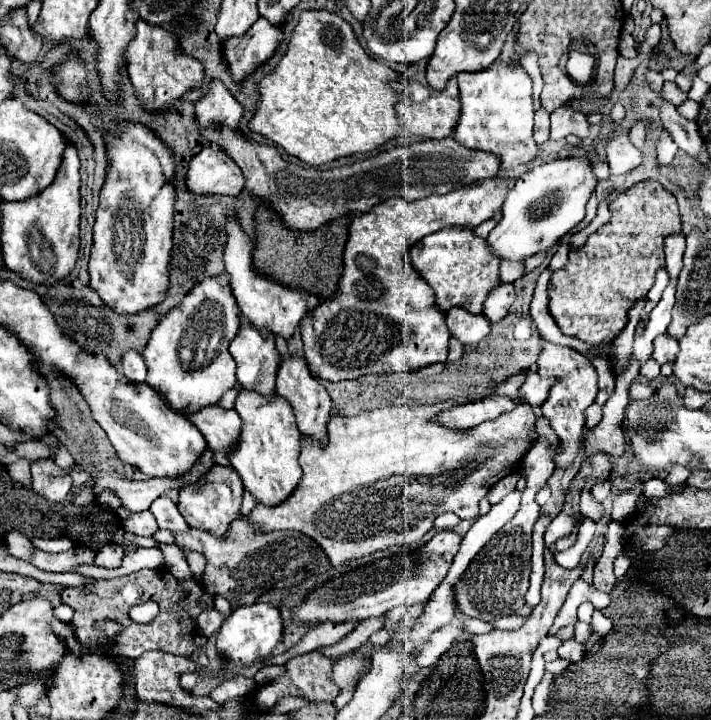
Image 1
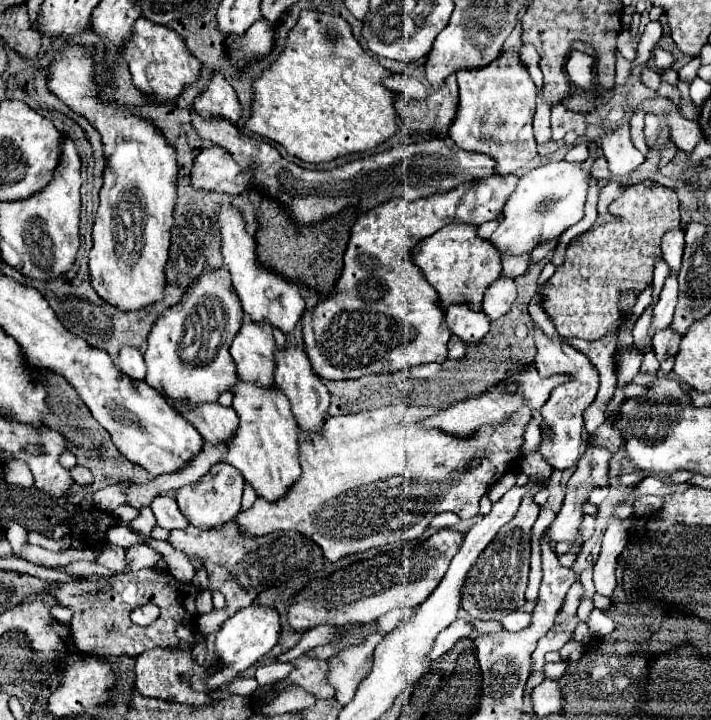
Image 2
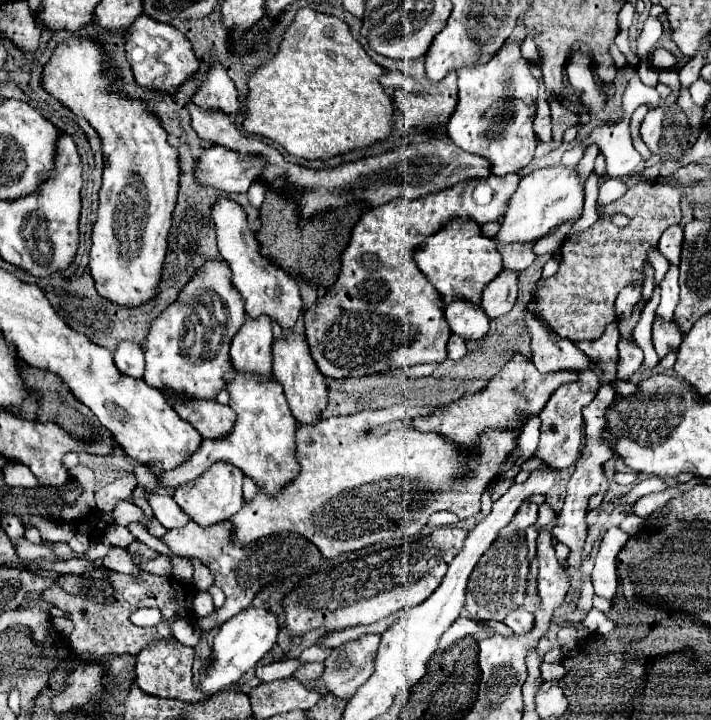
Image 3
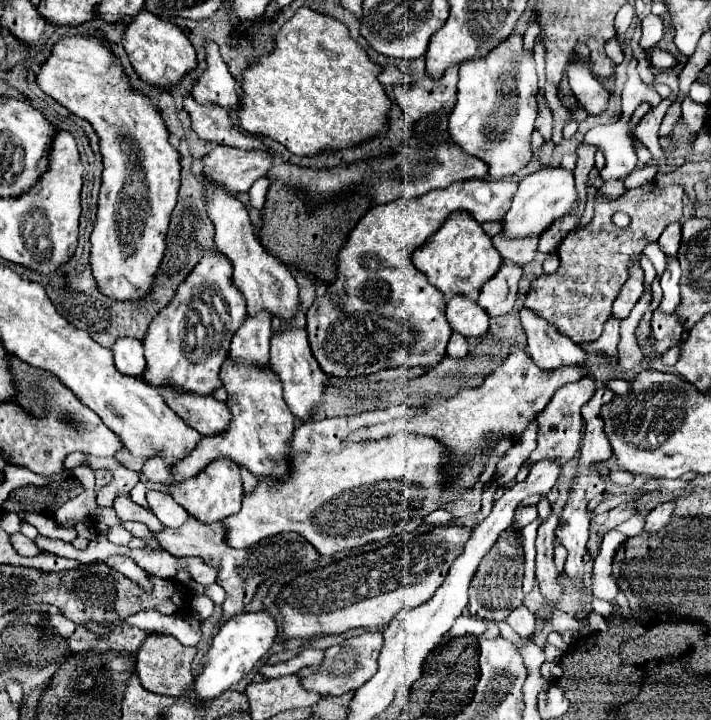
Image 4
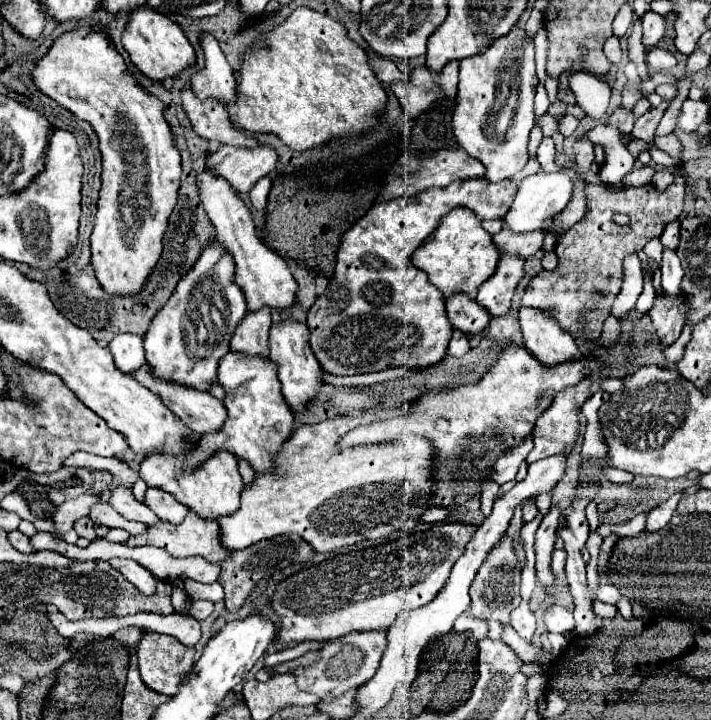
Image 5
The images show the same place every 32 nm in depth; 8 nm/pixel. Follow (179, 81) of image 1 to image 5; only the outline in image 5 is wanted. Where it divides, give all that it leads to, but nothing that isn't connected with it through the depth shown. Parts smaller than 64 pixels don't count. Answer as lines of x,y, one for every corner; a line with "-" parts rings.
144,4
138,6
138,10
134,10
134,14
130,14
126,30
122,34
122,44
138,70
142,74
150,76
152,80
160,80
160,82
164,78
176,76
178,72
182,72
186,66
194,64
194,60
196,60
194,48
188,42
188,38
184,36
180,24
166,18
164,14
158,14
156,10
150,10
150,6
144,6

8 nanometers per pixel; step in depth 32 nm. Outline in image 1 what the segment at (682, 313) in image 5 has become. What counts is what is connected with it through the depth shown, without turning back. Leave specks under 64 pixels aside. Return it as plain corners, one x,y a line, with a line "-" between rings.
660,334
658,340
654,340
654,358
664,364
664,362
674,362
678,354
678,338
670,338
670,334

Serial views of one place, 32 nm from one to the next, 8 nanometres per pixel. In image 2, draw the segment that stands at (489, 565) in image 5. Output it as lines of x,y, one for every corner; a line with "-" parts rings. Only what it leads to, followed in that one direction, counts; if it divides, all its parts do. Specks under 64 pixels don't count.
534,492
526,494
516,516
498,532
494,542
482,552
482,558
476,560
472,570
468,572
464,584
464,600
462,608
478,620
502,620
508,612
518,610
524,604
524,592
528,584
530,570
530,528
538,518
538,504
532,500

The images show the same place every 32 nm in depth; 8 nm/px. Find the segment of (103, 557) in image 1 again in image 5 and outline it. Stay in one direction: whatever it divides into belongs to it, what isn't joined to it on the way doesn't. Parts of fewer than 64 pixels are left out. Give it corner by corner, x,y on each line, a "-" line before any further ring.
112,558
110,564
118,572
122,572
128,582
132,582
138,590
142,590
142,594
146,594
146,596
154,594
156,582
160,582
160,580
150,570
146,570
142,564
134,562
134,560
126,560
126,558

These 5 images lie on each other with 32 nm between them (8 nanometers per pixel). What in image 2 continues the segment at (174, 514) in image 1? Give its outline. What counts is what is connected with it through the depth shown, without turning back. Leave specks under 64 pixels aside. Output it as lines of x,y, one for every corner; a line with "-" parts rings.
158,496
154,498
154,502
150,504
154,516
156,516
156,522
166,528
166,530
174,530
174,528
184,528
188,522
186,522
186,516
178,510
178,504
174,498
170,496

